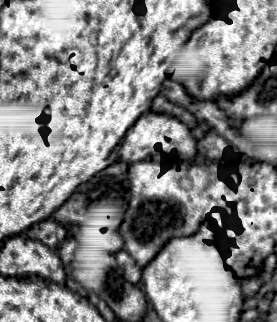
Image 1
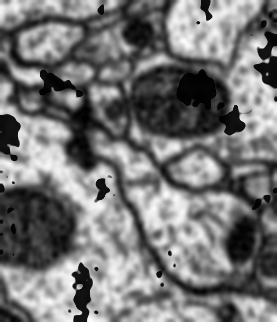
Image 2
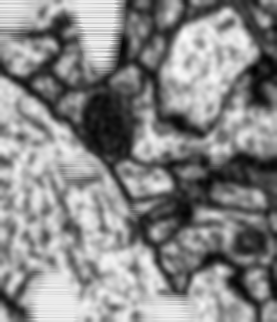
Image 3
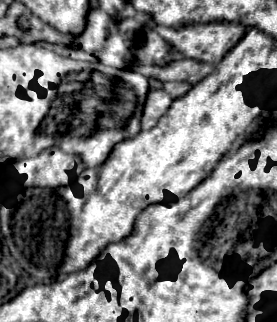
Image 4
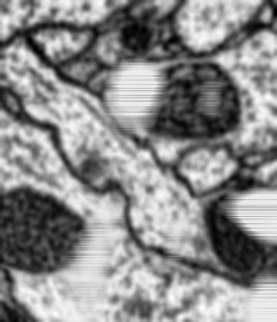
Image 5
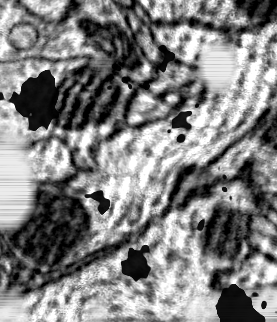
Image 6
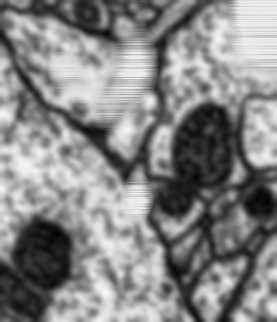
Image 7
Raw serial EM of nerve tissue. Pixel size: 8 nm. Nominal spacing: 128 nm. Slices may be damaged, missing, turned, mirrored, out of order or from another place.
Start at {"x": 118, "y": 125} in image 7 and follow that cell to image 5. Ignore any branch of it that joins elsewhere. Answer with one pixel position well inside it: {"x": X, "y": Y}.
{"x": 207, "y": 169}

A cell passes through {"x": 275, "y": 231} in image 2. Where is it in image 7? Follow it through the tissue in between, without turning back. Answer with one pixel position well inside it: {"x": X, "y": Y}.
{"x": 123, "y": 29}

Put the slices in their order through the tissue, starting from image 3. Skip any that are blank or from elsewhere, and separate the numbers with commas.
3, 1, 7, 2, 5, 4, 6

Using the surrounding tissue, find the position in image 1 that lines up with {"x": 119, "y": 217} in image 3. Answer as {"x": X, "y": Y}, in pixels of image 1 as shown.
{"x": 120, "y": 107}

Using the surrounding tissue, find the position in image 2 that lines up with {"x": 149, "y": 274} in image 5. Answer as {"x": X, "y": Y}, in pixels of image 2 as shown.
{"x": 149, "y": 276}

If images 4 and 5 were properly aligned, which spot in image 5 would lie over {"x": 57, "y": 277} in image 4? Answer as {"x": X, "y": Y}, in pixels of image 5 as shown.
{"x": 224, "y": 275}

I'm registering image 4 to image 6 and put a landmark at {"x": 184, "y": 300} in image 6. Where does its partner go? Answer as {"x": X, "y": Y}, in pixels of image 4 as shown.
{"x": 172, "y": 298}

